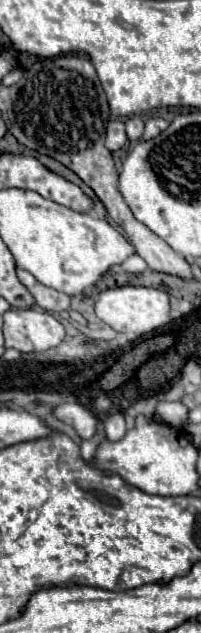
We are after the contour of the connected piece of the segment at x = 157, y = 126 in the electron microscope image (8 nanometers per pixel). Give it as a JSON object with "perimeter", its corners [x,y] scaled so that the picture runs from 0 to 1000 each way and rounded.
{"perimeter":[[[751,186],[751,190],[731,190],[711,218],[721,218],[721,221],[751,221],[751,218],[771,218],[781,212],[801,212],[831,199],[841,199],[841,193],[811,190],[811,186]]]}

